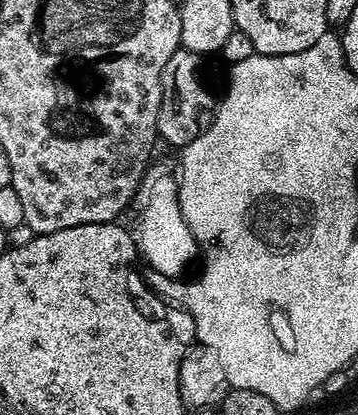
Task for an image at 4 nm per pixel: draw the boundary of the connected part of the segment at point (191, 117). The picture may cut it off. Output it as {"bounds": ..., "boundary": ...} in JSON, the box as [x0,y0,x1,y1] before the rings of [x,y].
{"bounds":[157,48,219,150],"boundary":[[[178,48],[175,54],[171,54],[171,62],[167,62],[165,76],[161,79],[161,105],[159,106],[159,122],[157,123],[157,135],[162,141],[165,140],[174,150],[187,147],[199,134],[203,134],[209,129],[209,124],[213,121],[213,115],[217,113],[219,103],[218,97],[213,97],[213,84],[209,81],[209,72],[205,69],[206,57],[192,52],[186,48]]]}

